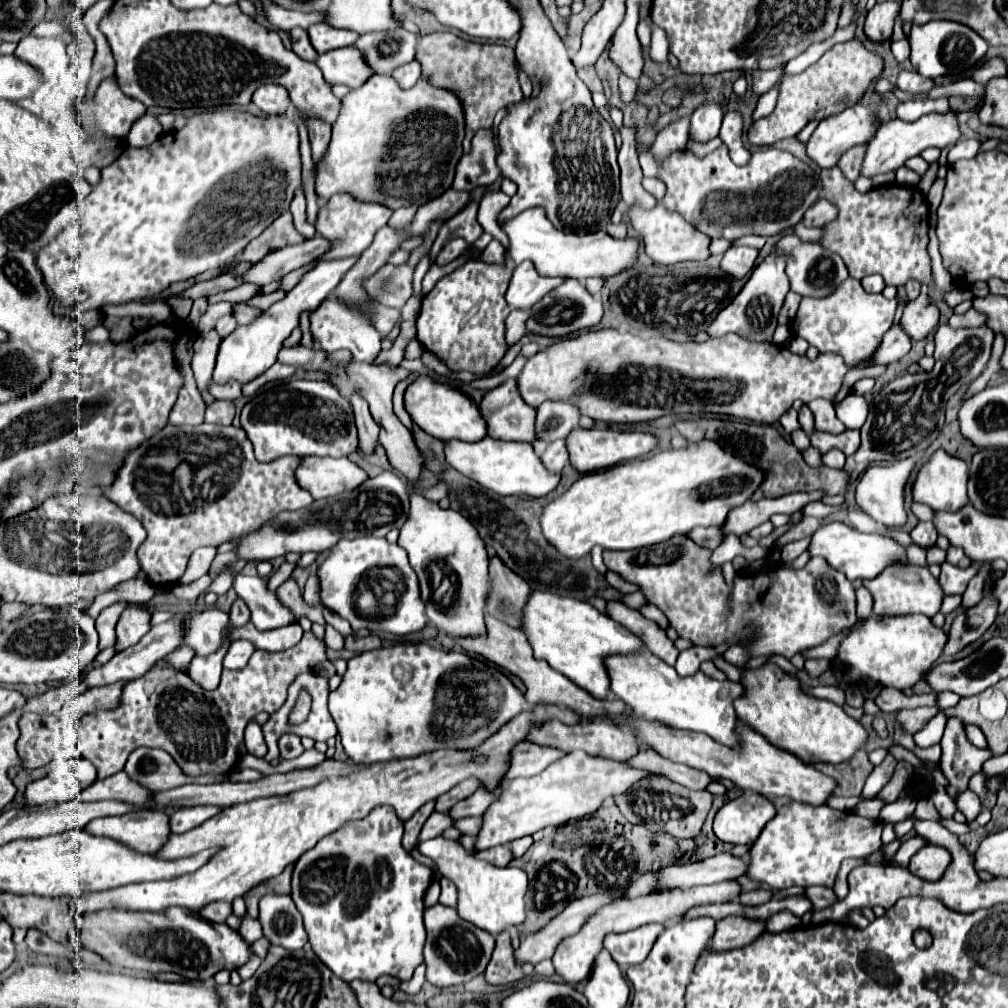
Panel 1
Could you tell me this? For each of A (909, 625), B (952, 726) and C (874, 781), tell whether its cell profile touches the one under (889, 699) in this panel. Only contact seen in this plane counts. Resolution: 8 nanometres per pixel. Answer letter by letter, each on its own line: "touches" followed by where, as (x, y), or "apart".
A: touches (892, 687)
B: apart
C: apart

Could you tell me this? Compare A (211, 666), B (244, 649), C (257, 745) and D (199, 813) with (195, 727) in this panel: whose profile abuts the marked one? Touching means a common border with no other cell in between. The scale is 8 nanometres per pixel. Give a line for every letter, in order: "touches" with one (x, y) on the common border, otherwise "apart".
A: touches (201, 687)
B: touches (243, 667)
C: touches (244, 729)
D: apart

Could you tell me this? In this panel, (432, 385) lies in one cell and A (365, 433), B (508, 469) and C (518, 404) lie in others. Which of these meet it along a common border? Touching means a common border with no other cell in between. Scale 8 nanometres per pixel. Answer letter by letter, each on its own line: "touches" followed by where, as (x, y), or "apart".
A: apart
B: touches (464, 441)
C: touches (482, 418)

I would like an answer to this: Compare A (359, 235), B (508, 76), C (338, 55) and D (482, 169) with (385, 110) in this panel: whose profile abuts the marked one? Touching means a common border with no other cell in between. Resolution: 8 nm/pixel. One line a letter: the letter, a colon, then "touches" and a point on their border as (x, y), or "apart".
A: touches (358, 199)
B: touches (460, 101)
C: touches (364, 82)
D: touches (455, 169)

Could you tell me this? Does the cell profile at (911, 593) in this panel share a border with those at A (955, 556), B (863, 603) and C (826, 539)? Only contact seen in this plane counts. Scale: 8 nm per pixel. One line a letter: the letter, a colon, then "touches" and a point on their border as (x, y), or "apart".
A: apart
B: touches (871, 596)
C: touches (884, 568)

